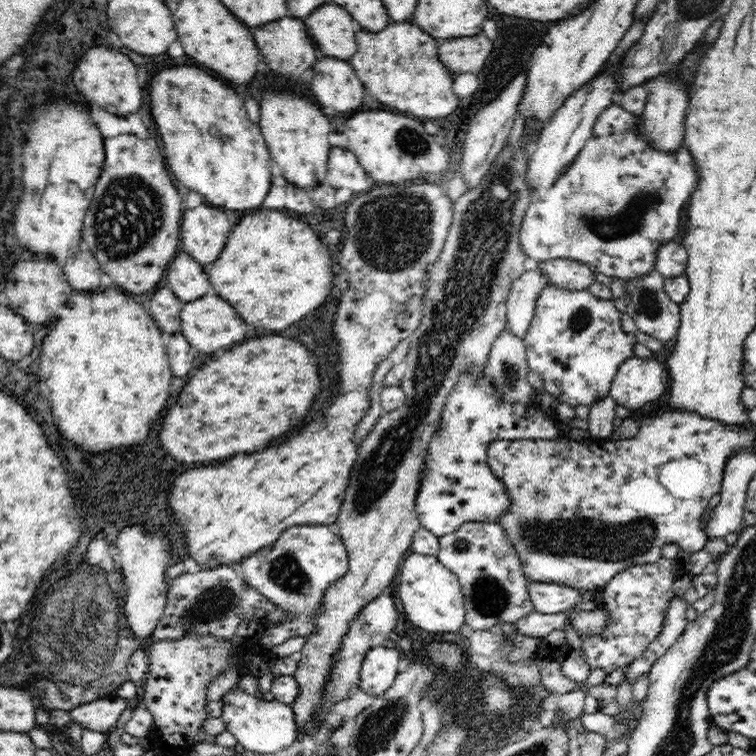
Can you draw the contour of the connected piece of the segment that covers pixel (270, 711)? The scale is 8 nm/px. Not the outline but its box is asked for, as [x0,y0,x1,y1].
[219,683,296,754]

